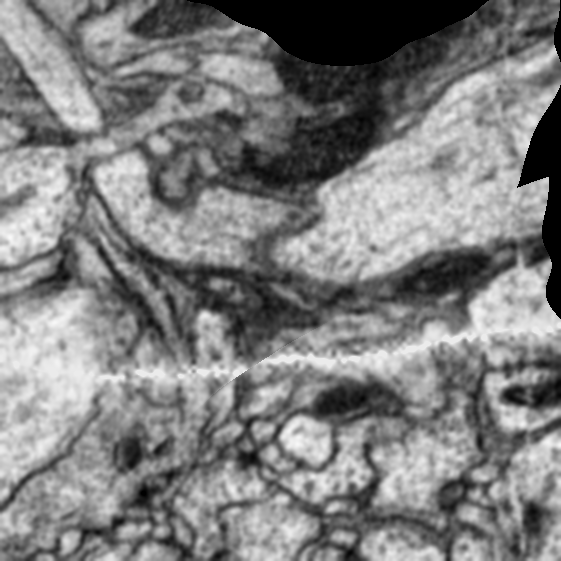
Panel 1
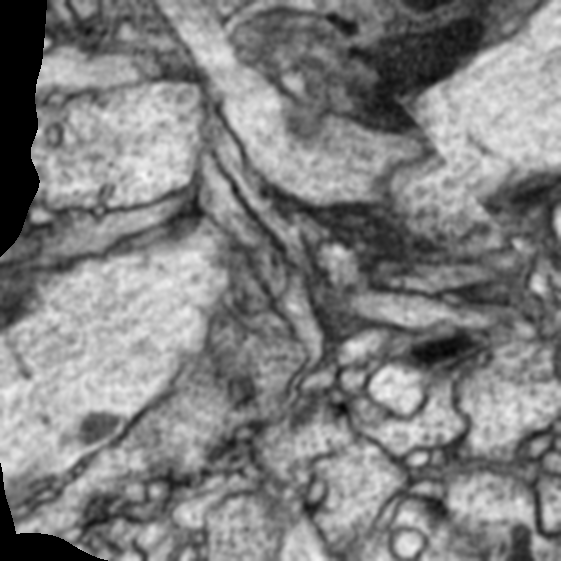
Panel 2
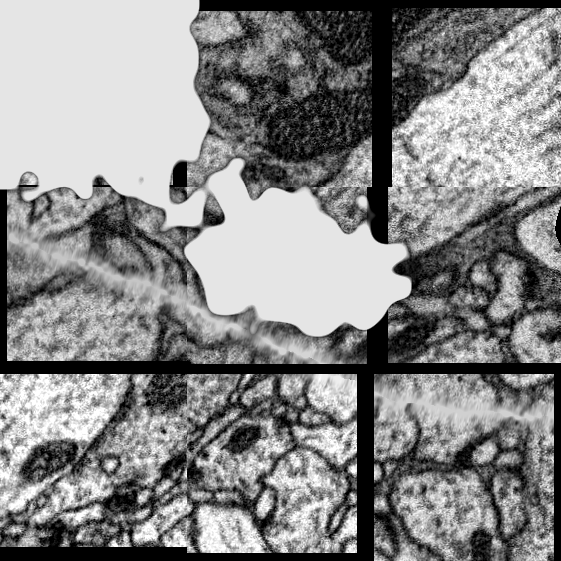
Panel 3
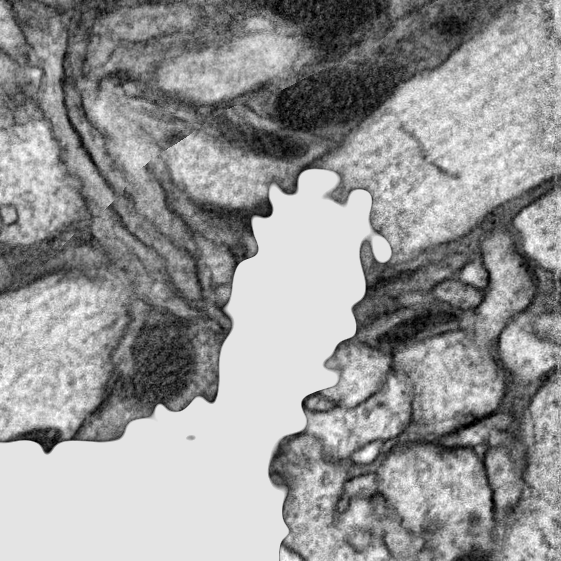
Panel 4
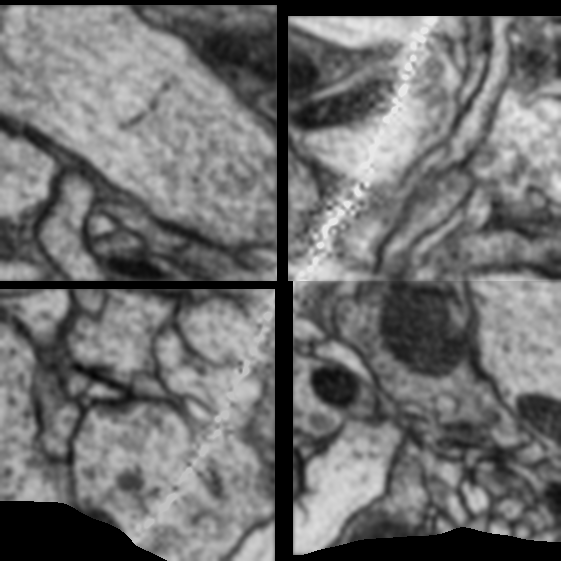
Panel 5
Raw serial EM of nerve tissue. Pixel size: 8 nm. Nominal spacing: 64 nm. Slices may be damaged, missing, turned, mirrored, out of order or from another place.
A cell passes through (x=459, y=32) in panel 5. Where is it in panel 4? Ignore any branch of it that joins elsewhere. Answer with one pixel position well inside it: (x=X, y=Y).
(x=100, y=52)

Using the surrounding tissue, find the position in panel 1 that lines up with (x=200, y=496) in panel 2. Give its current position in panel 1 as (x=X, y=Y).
(x=112, y=544)

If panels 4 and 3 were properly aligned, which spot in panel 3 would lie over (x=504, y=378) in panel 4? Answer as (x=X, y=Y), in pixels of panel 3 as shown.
(x=491, y=395)

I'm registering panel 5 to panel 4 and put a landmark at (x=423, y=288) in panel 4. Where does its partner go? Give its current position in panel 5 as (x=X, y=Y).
(x=150, y=239)

